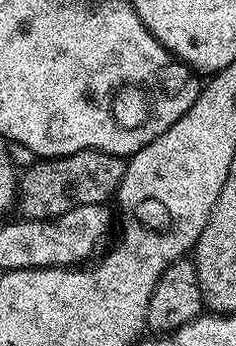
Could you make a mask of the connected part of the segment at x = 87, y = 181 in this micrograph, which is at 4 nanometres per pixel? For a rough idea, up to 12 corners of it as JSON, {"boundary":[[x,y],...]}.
{"boundary":[[97,149],[33,160],[18,177],[28,219],[105,204],[125,158]]}

